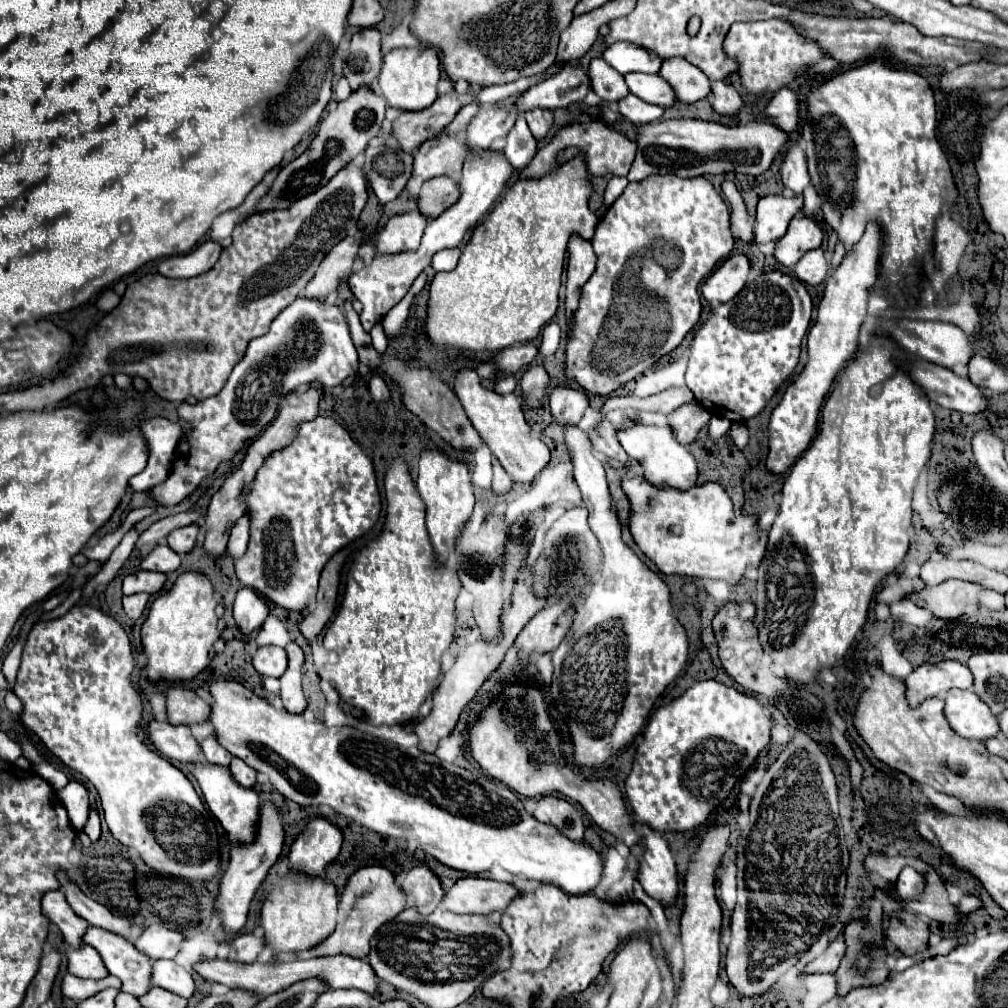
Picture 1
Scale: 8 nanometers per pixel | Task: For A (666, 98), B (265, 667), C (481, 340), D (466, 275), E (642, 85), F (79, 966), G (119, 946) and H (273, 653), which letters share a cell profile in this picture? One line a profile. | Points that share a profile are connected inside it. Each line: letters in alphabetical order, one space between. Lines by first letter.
A E
B H
C D
F
G

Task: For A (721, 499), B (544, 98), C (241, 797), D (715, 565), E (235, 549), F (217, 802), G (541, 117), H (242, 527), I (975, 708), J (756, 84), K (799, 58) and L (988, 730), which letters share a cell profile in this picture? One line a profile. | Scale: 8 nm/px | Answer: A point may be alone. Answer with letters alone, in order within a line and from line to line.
A D
B
C F
E H
G
I L
J K

